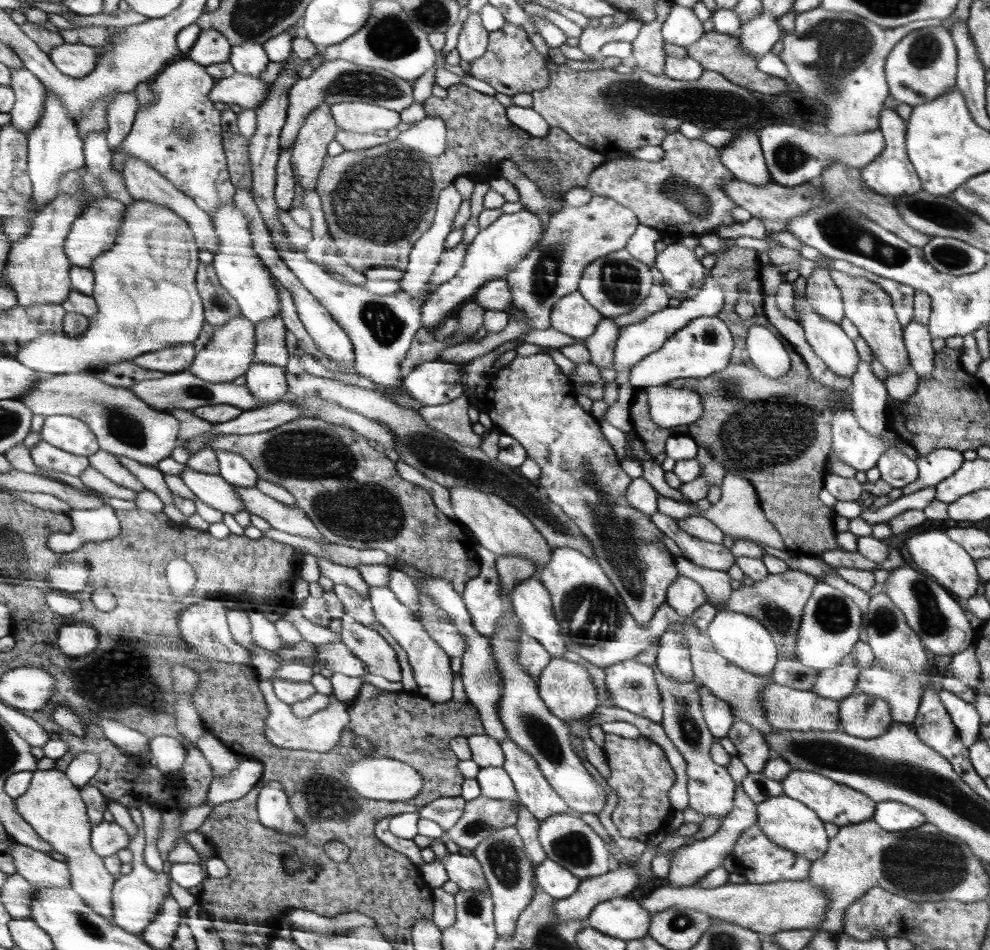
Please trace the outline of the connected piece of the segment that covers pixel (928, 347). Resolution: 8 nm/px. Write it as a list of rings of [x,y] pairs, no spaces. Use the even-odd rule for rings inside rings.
[[[912,321],[904,326],[905,348],[908,350],[910,365],[919,378],[934,370],[935,351],[932,348],[933,337],[925,324]]]

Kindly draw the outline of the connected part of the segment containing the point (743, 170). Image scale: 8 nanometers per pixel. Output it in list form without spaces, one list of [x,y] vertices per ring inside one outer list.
[[[754,129],[736,130],[738,138],[730,146],[721,149],[720,159],[733,175],[758,186],[772,182],[772,175],[766,164],[764,150]]]

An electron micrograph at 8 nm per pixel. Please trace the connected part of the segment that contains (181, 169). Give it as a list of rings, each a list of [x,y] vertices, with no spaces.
[[[184,55],[169,62],[163,70],[158,72],[153,81],[155,100],[149,106],[138,108],[128,137],[122,140],[120,147],[115,152],[112,152],[112,164],[121,179],[123,180],[125,164],[130,159],[140,159],[160,172],[178,190],[193,198],[194,202],[210,216],[223,204],[234,203],[236,187],[231,183],[227,171],[223,139],[220,136],[222,130],[220,130],[220,126],[214,126],[214,122],[218,122],[218,118],[220,118],[220,111],[214,108],[214,102],[210,99],[210,92],[215,86],[216,80],[205,69],[205,66]]]

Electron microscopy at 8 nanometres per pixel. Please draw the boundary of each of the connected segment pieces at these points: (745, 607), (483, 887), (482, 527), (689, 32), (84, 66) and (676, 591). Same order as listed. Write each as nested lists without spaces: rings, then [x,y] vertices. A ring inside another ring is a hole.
[[[788,569],[780,574],[770,574],[762,580],[755,581],[753,585],[742,584],[734,589],[731,598],[724,604],[716,606],[719,610],[729,610],[746,613],[747,616],[756,618],[773,635],[777,643],[780,658],[794,658],[797,650],[797,638],[800,634],[801,621],[804,619],[805,604],[813,594],[813,588],[817,586],[818,578],[801,569]]]
[[[448,854],[440,861],[445,867],[448,880],[456,883],[462,890],[476,890],[480,894],[488,894],[488,882],[484,877],[481,865],[473,854]]]
[[[452,486],[449,490],[453,515],[466,524],[480,547],[498,556],[518,555],[529,558],[537,565],[537,573],[552,562],[554,555],[552,545],[541,535],[541,532],[537,531],[537,527],[529,517],[514,508],[509,501],[493,493],[482,492],[480,489],[468,488],[468,486]]]
[[[674,4],[662,23],[661,35],[663,40],[670,44],[690,47],[704,35],[702,23],[694,14],[693,8]]]
[[[63,43],[53,48],[50,59],[66,76],[84,78],[98,63],[99,49],[80,43]]]
[[[681,576],[669,588],[669,599],[666,602],[678,614],[690,617],[698,607],[708,602],[708,598],[698,581]]]

